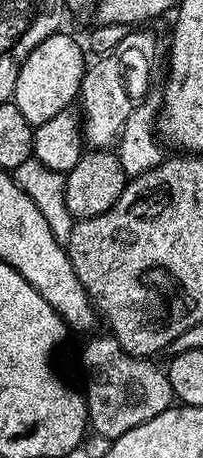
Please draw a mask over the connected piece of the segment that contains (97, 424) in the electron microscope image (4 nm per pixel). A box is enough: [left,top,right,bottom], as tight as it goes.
[82,335,176,438]

